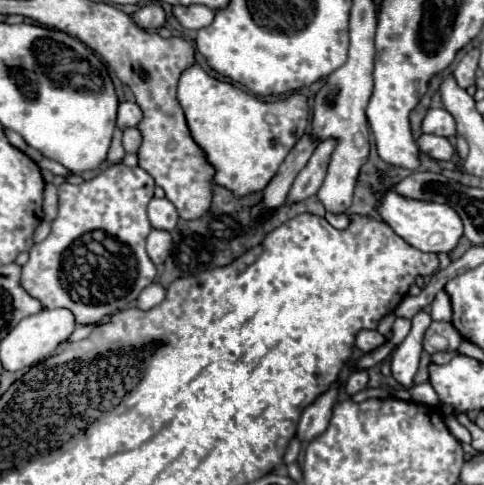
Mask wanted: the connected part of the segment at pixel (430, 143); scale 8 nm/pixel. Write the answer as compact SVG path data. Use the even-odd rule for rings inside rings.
M423 133L419 139L419 149L423 153L427 153L429 157L437 159L437 161L449 161L455 153L453 145L449 143L447 137L439 137L439 135L429 135L429 133Z

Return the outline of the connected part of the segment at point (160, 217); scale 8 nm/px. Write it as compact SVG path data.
M153 197L147 205L147 215L155 229L165 229L165 231L171 231L179 221L179 213L167 197L163 197L163 199Z

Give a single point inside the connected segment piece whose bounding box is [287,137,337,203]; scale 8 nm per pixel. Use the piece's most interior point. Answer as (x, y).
(308, 182)

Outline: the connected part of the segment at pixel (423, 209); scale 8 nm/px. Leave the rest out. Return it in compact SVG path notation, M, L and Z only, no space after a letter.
M389 189L379 203L379 215L401 239L405 239L409 245L417 247L423 253L451 253L463 237L463 221L449 205L411 201Z

